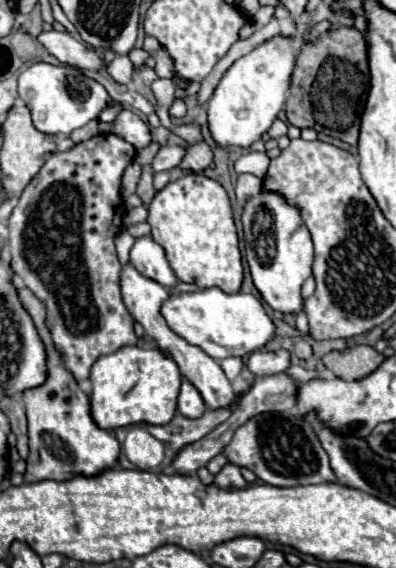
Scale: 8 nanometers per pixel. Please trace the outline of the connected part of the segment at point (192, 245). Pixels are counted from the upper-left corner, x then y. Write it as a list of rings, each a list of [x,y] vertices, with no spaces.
[[[186,173],[156,191],[148,205],[148,225],[152,239],[166,251],[166,259],[176,277],[184,283],[194,283],[200,289],[220,287],[236,293],[242,285],[242,261],[238,249],[238,235],[232,219],[232,207],[226,189],[200,173]]]

